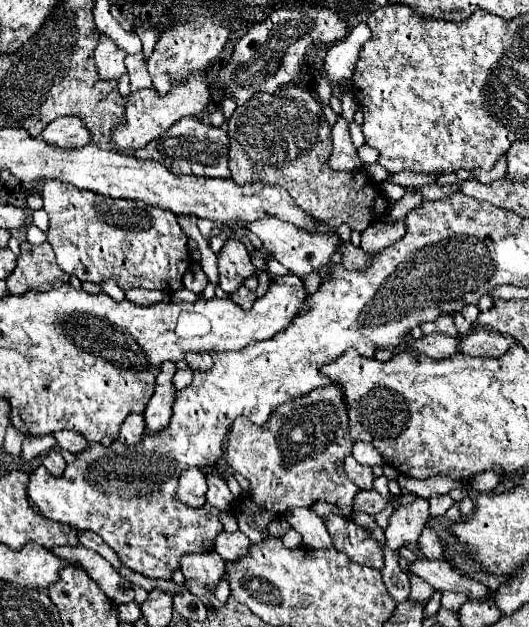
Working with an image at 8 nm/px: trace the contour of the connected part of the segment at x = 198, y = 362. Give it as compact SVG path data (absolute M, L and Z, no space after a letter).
M187 353L185 360L191 369L197 369L197 371L207 371L213 365L209 353Z

